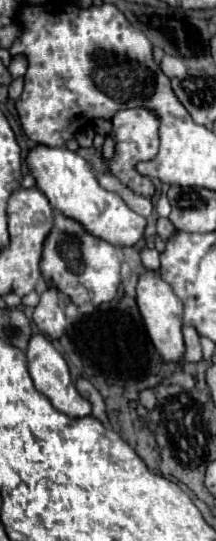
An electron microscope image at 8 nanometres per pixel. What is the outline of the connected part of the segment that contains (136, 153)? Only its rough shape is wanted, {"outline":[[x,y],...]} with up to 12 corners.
{"outline":[[147,109],[111,119],[115,157],[111,173],[135,193],[155,187],[135,171],[157,155],[159,121]]}

